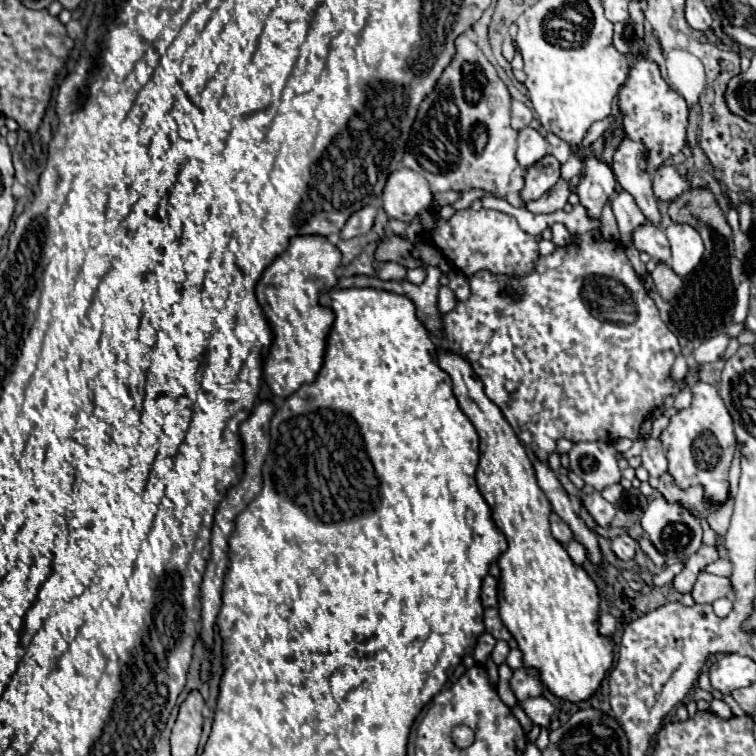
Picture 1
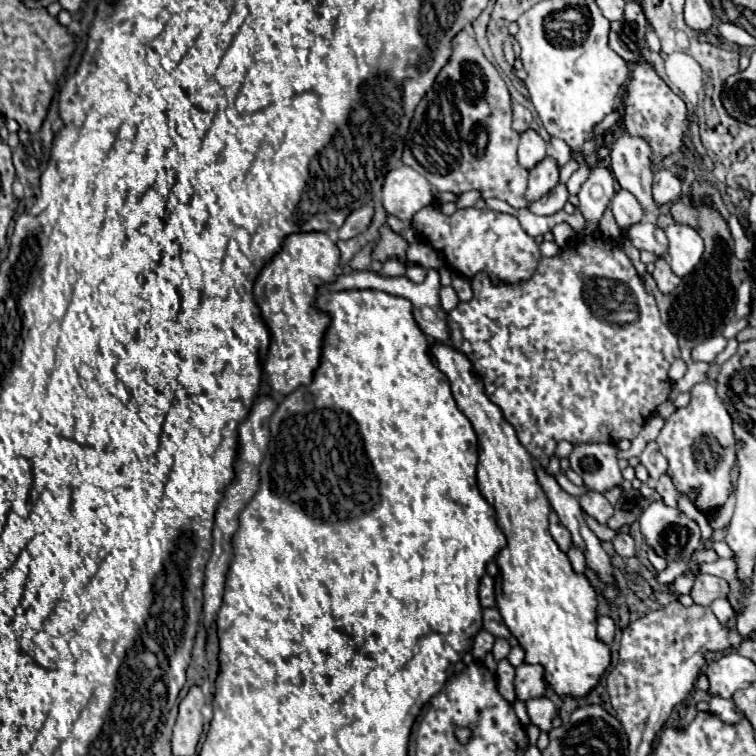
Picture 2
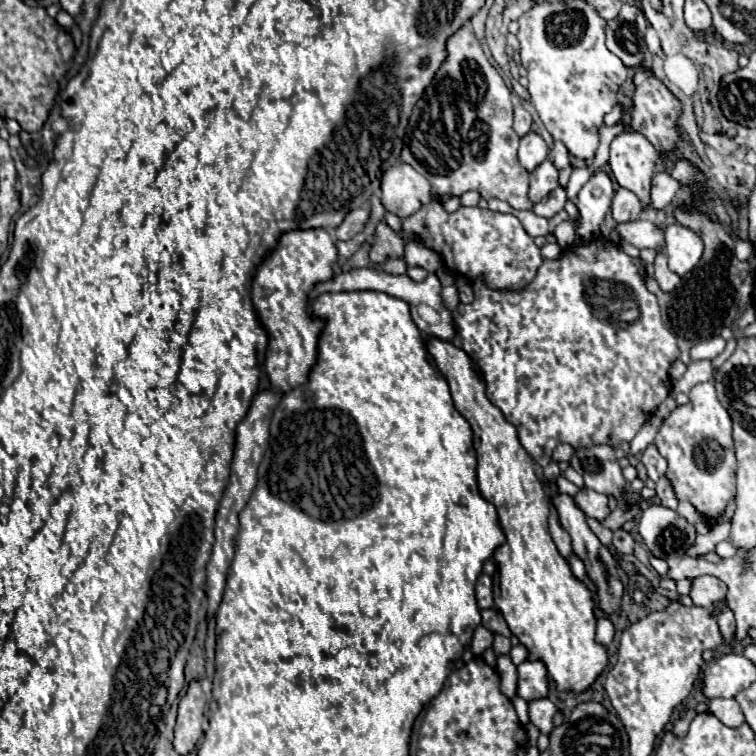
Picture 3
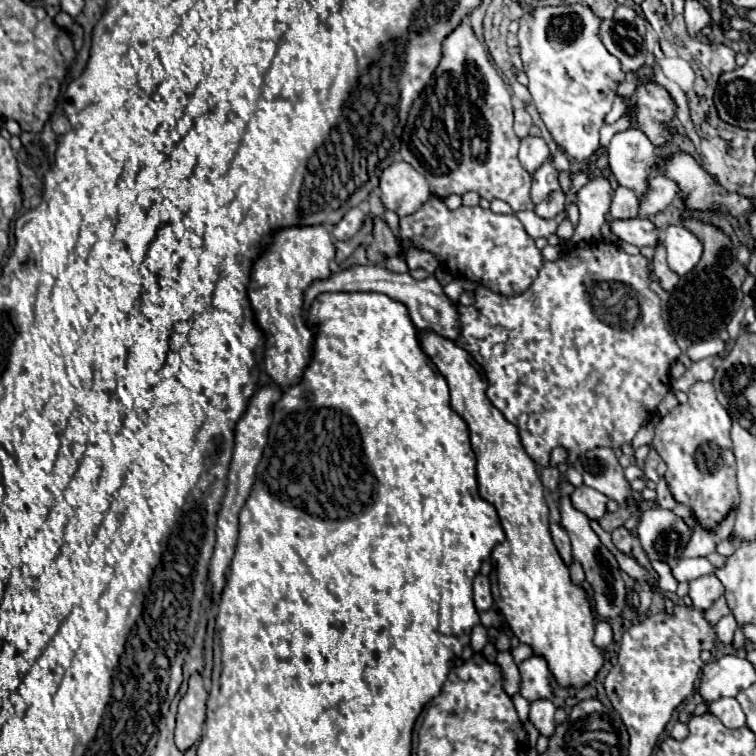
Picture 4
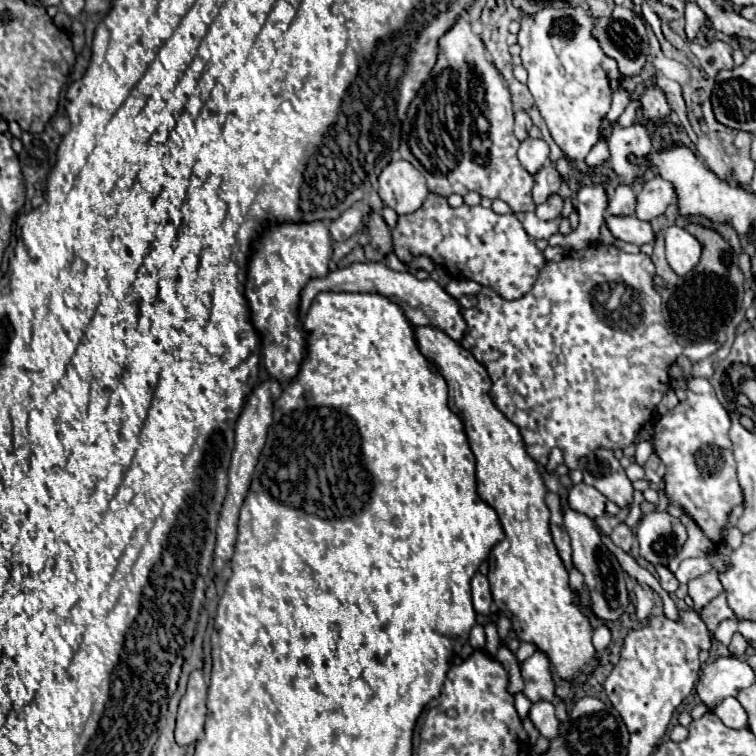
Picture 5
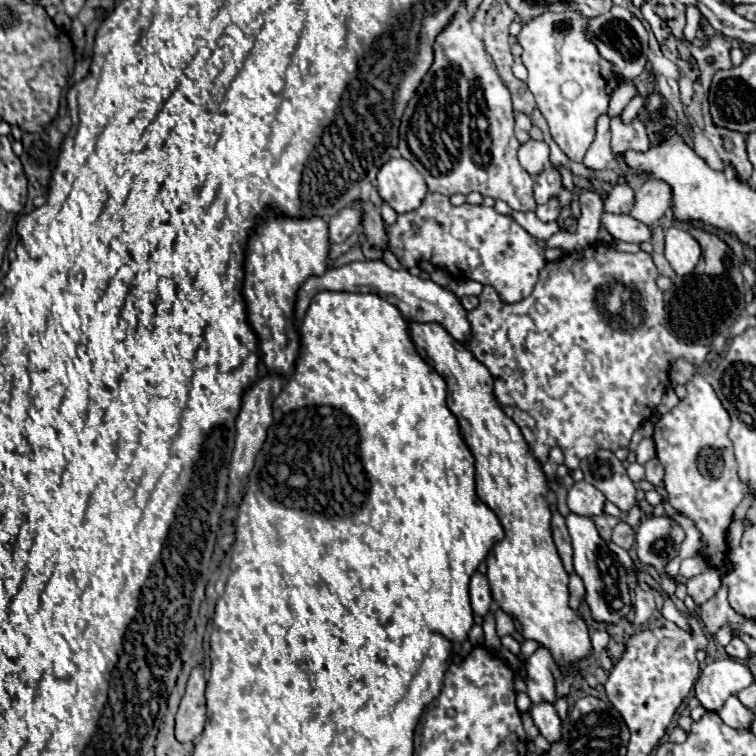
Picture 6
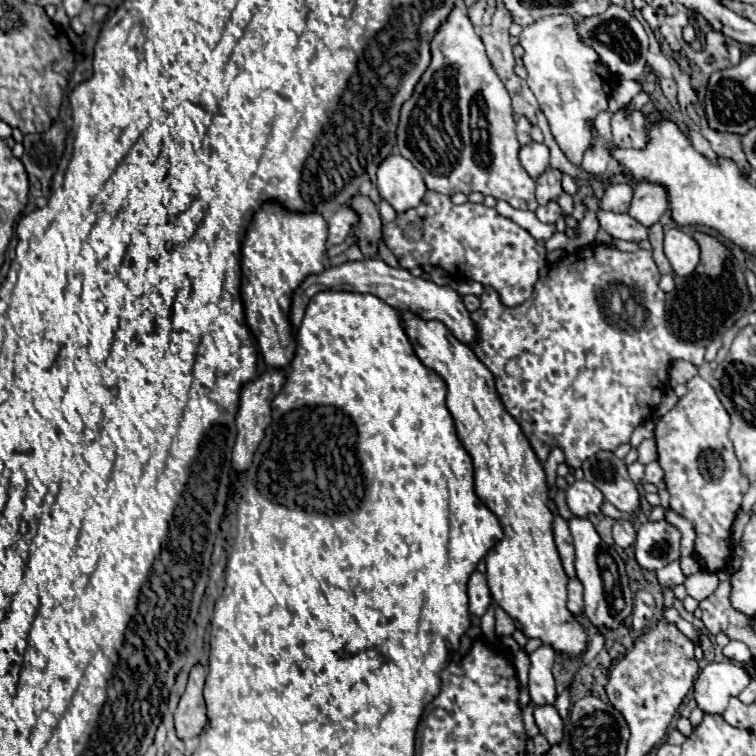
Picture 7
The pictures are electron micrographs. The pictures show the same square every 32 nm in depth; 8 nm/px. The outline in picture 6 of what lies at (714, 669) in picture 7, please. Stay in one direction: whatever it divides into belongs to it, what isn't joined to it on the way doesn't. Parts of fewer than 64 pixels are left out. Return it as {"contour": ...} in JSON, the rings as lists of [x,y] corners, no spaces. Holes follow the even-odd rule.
{"contour":[[[722,658],[722,660],[710,662],[700,672],[700,678],[694,690],[700,704],[706,710],[714,712],[726,702],[728,696],[736,696],[752,682],[754,682],[754,676],[744,662],[734,658]]]}

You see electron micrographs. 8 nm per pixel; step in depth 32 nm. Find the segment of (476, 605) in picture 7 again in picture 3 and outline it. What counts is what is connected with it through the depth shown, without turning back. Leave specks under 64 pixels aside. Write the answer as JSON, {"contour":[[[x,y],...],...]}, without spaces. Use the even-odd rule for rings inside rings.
{"contour":[[[482,574],[478,578],[478,584],[476,584],[476,600],[478,600],[478,606],[480,608],[492,608],[494,606],[494,598],[492,598],[492,580],[490,576]]]}

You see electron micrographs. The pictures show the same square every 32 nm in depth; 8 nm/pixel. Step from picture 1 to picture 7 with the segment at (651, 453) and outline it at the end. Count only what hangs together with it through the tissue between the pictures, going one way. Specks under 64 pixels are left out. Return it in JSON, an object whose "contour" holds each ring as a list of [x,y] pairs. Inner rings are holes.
{"contour":[[[650,462],[650,464],[646,464],[646,476],[644,476],[646,482],[652,482],[652,484],[658,486],[658,484],[662,482],[662,478],[664,478],[664,470],[660,468],[658,462]]]}

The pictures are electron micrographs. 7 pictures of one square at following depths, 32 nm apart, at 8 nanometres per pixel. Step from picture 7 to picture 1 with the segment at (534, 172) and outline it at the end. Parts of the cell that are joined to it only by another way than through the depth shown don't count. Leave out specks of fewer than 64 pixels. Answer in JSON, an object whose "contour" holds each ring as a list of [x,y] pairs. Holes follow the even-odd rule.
{"contour":[[[522,128],[518,132],[518,150],[516,150],[516,160],[522,168],[532,166],[538,162],[544,154],[548,152],[548,142],[544,136],[540,136],[534,128]]]}

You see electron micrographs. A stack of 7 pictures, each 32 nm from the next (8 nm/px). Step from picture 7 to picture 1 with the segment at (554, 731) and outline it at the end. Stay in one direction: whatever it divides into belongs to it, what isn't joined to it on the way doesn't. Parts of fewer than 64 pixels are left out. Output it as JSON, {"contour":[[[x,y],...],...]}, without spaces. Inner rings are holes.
{"contour":[[[528,698],[520,702],[520,706],[534,724],[544,726],[544,728],[550,726],[550,716],[554,714],[554,706],[546,698]]]}

